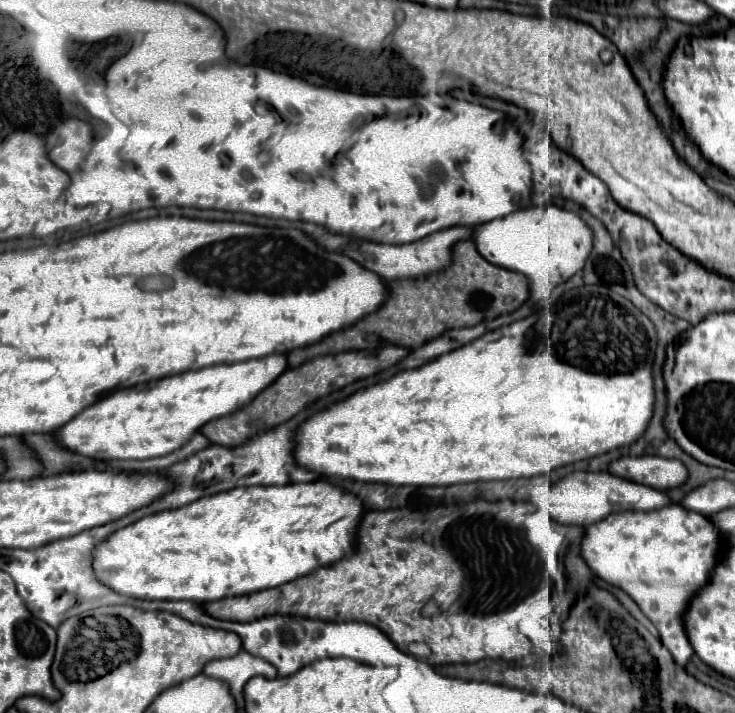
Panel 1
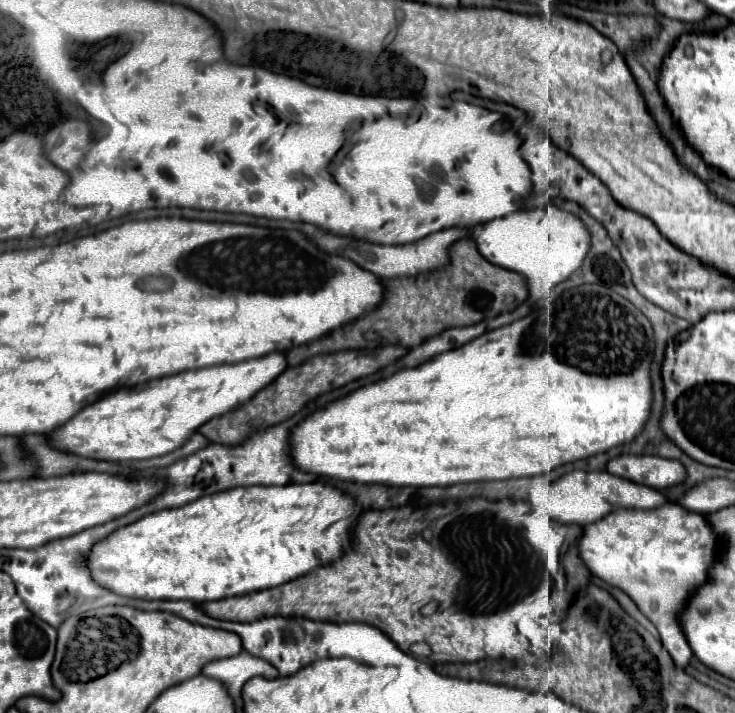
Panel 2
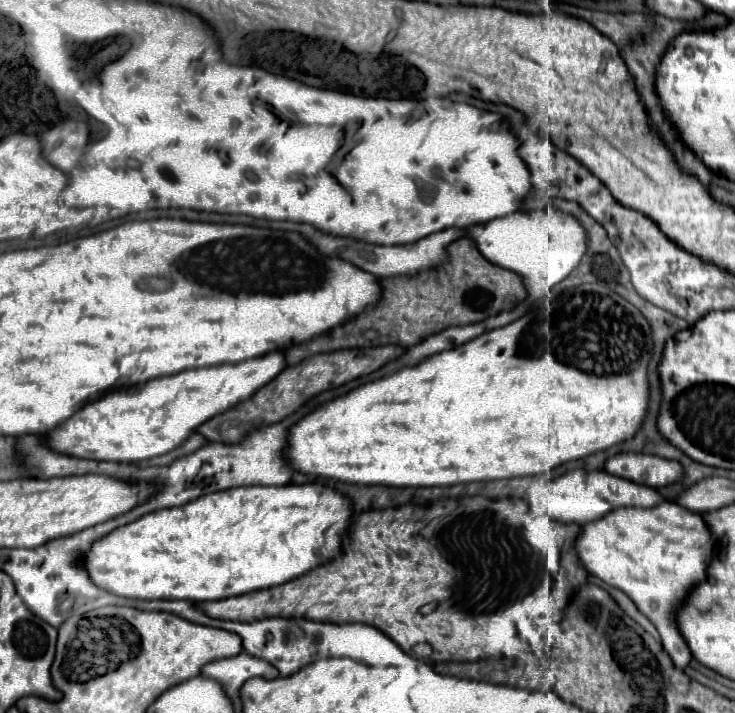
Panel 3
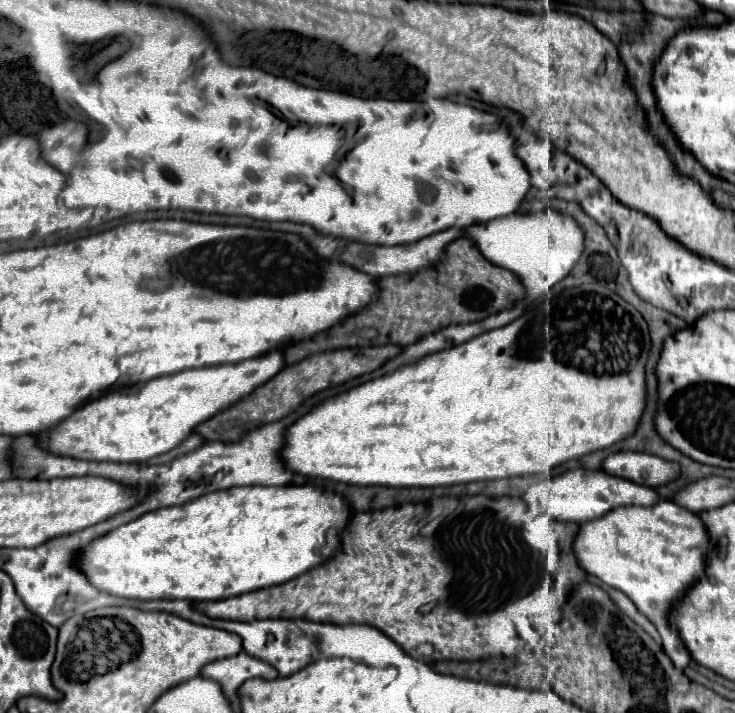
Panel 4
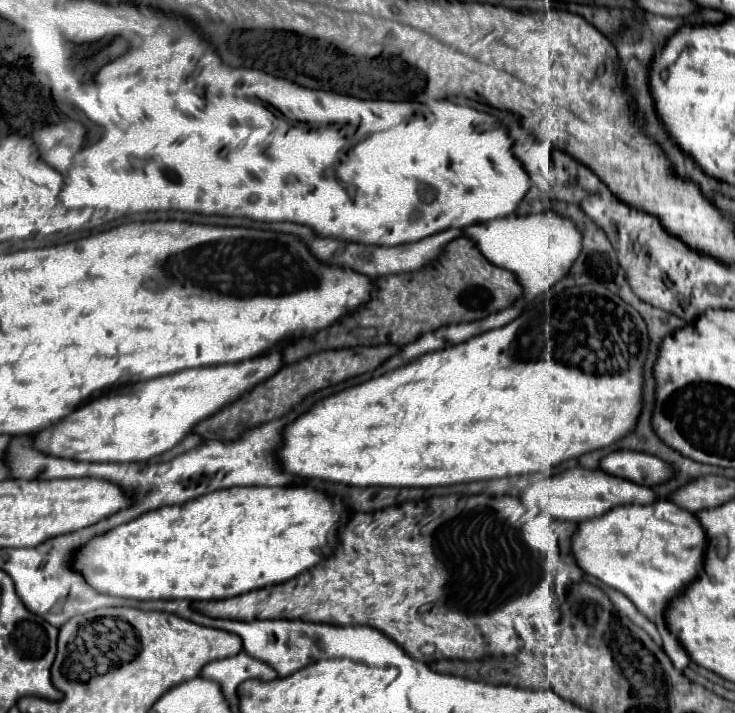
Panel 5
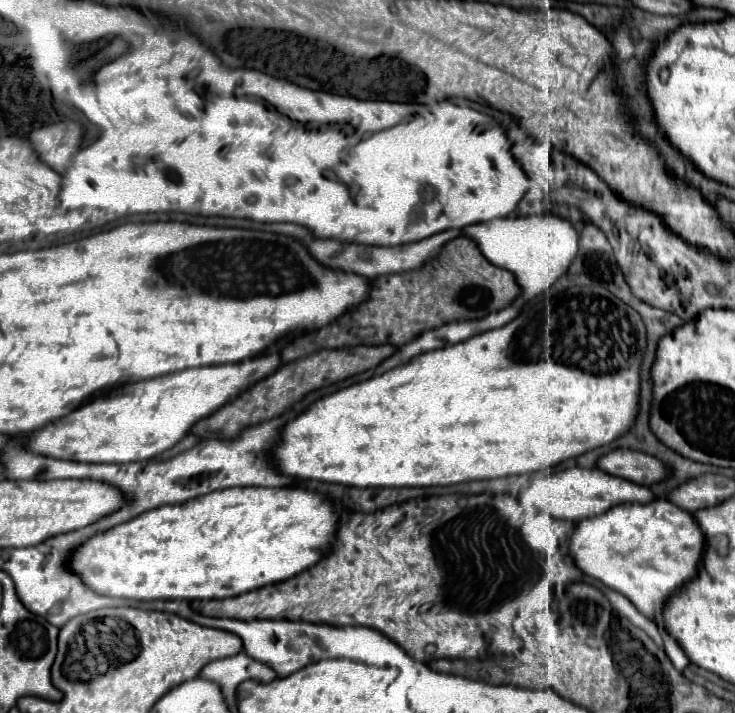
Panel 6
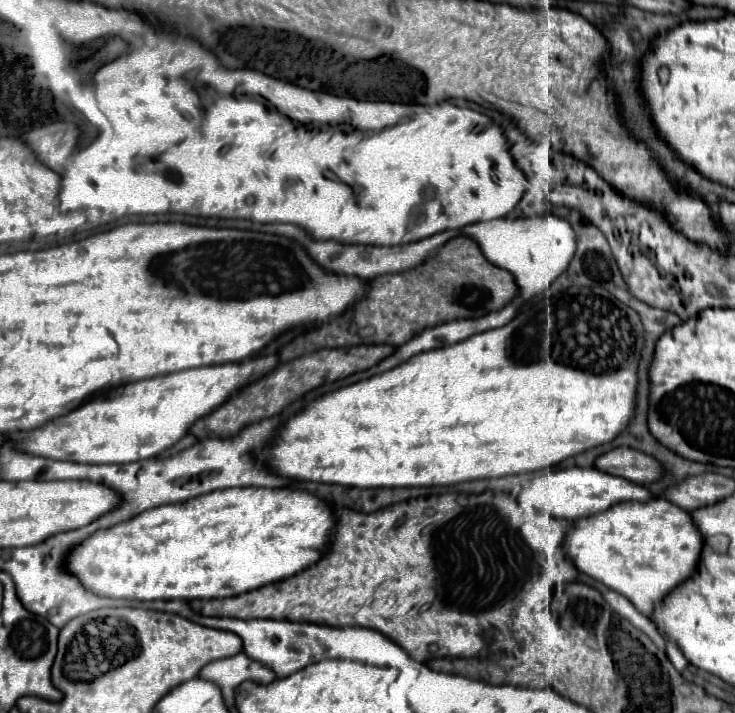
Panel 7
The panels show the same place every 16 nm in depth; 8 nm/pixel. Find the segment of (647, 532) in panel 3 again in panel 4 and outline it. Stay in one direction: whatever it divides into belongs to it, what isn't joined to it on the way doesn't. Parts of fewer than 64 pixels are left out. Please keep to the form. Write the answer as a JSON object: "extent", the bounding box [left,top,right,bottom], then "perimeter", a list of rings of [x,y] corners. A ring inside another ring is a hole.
{"extent":[572,500,710,670],"perimeter":[[[660,500],[652,506],[620,506],[588,524],[580,524],[572,548],[588,574],[624,592],[636,608],[654,622],[666,654],[678,670],[684,670],[690,656],[668,624],[668,610],[686,592],[692,580],[696,582],[704,574],[710,538],[698,514],[670,500]]]}

